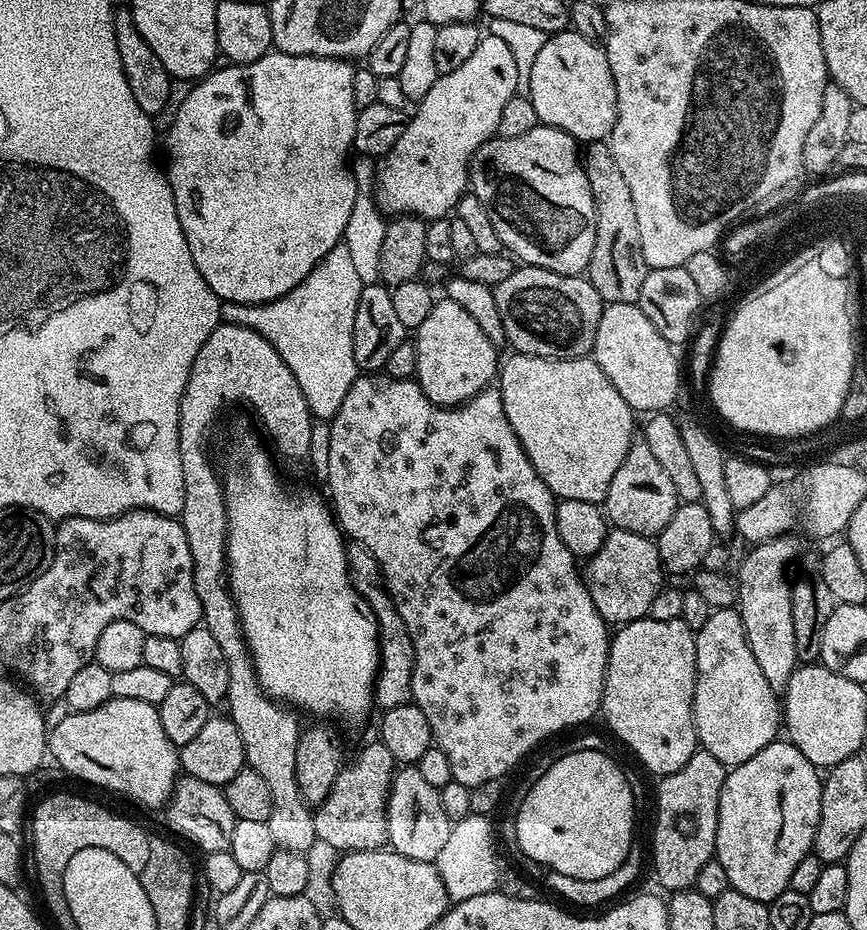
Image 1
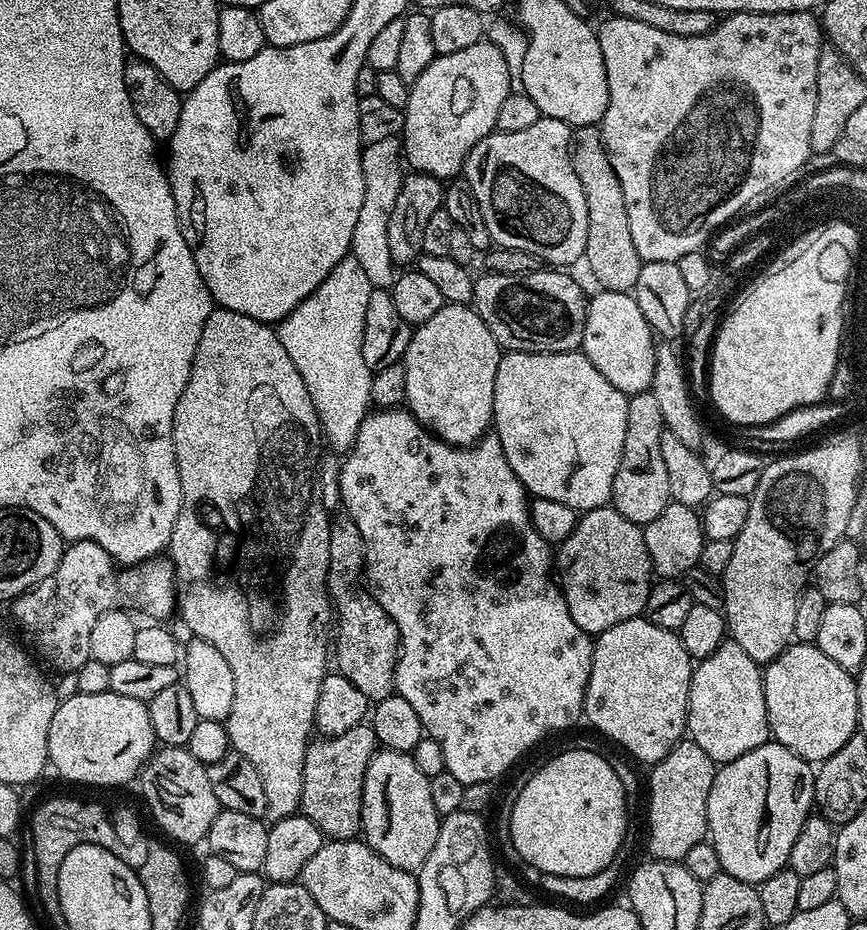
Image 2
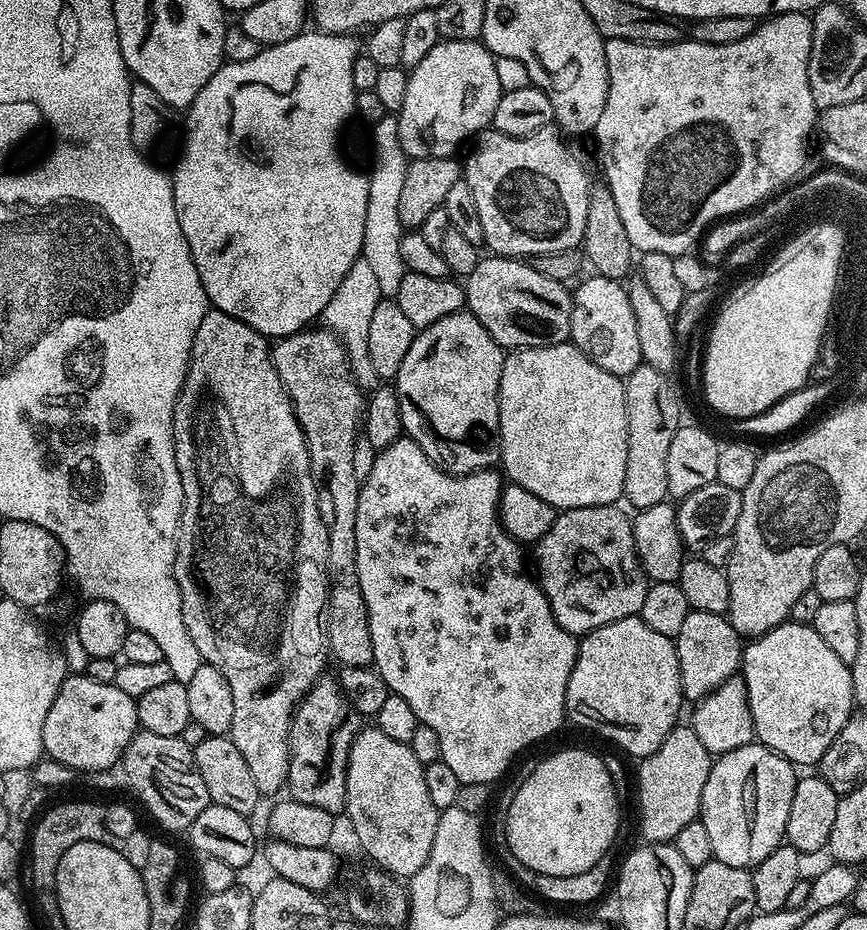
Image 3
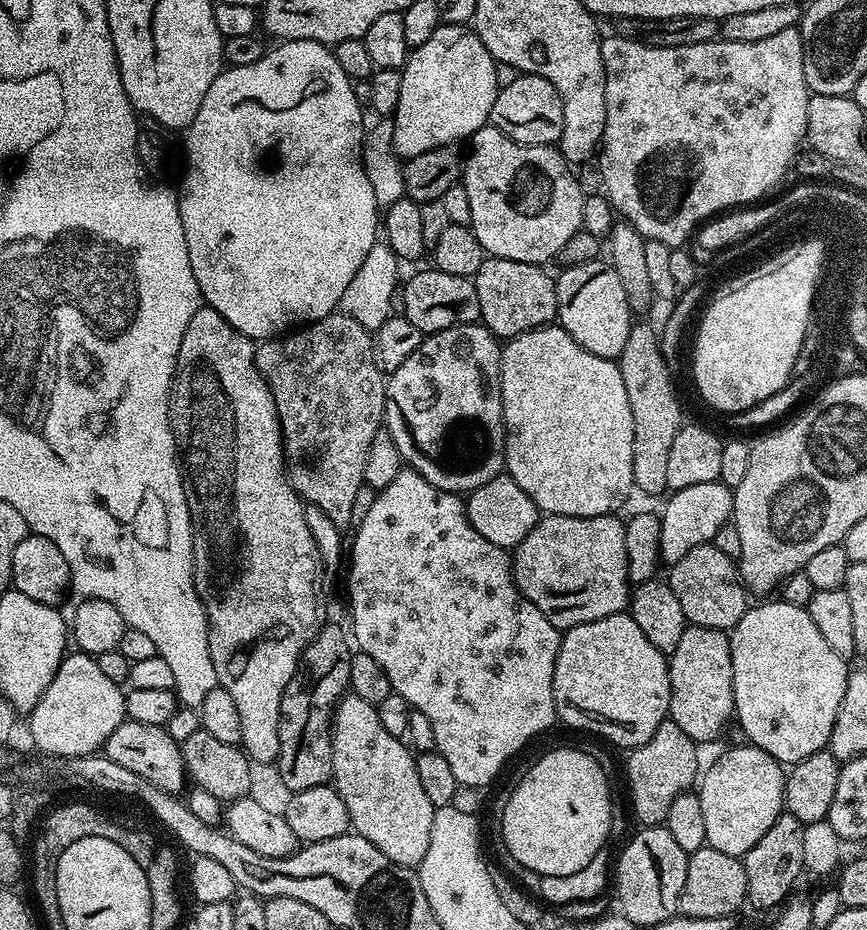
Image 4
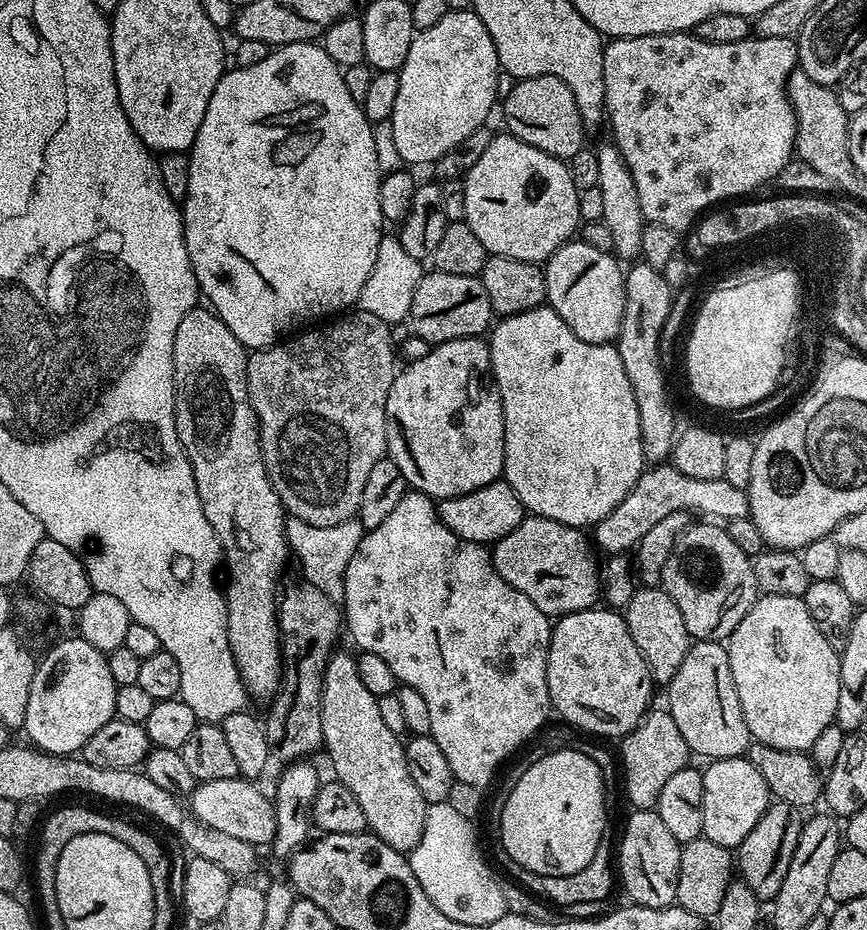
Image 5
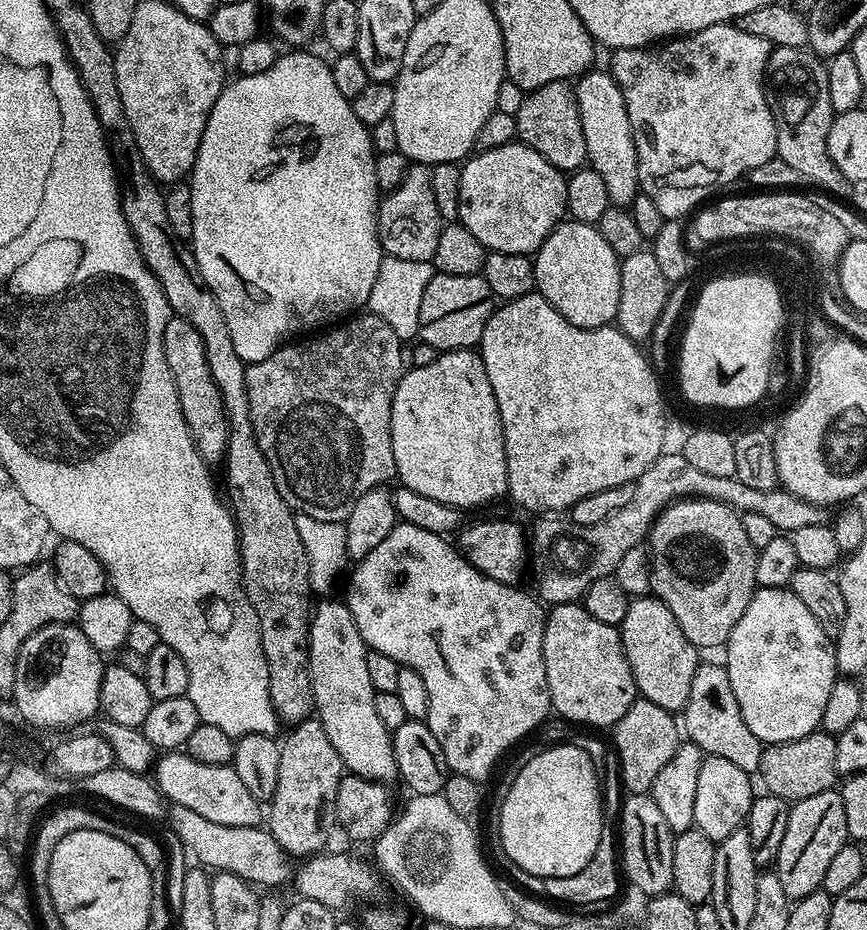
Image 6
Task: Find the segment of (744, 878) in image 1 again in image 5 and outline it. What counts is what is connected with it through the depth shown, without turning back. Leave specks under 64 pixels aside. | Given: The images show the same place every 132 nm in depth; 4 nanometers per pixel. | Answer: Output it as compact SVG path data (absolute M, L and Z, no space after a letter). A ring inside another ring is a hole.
M747 757L713 760L703 769L702 826L704 837L729 850L739 848L740 843L754 830L758 818L768 809L770 793L762 774Z

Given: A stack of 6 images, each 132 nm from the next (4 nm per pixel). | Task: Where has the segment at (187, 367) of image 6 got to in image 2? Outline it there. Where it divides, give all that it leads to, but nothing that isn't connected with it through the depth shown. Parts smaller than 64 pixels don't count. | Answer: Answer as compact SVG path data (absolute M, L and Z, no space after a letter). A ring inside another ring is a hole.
M219 306L213 307L212 312L206 318L206 326L202 326L202 338L198 338L198 350L194 350L194 362L190 366L190 378L186 382L186 390L178 398L178 406L174 406L174 418L172 419L172 441L174 442L174 454L178 466L178 478L182 482L182 506L178 510L178 518L174 522L172 531L172 542L170 545L170 559L176 567L176 607L178 616L182 623L190 629L193 637L198 640L210 642L226 658L230 670L234 670L234 706L230 706L230 714L226 721L228 729L228 742L231 751L242 754L258 770L262 777L262 787L266 794L267 819L275 822L294 816L300 812L300 799L302 798L302 770L306 762L306 750L310 743L310 737L314 732L316 723L316 707L318 706L318 690L322 690L322 682L330 668L330 640L324 637L324 627L330 624L330 601L328 599L328 567L330 566L330 530L332 524L328 520L328 512L324 509L324 492L320 489L320 444L322 445L322 433L320 420L316 416L316 407L312 401L312 395L306 390L306 382L302 382L302 374L298 374L298 366L290 362L290 354L286 354L286 346L278 338L276 328L270 324L263 324L261 320L248 317L247 314L238 314L238 310L226 310Z

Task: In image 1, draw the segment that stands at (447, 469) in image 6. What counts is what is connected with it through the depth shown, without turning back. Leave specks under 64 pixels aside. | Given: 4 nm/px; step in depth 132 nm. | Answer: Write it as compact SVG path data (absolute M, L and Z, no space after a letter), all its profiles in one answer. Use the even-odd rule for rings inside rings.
M447 298L437 299L432 305L426 322L415 329L414 343L418 354L415 381L430 398L441 406L459 406L483 388L489 387L498 376L497 345L482 334L482 329L458 302Z

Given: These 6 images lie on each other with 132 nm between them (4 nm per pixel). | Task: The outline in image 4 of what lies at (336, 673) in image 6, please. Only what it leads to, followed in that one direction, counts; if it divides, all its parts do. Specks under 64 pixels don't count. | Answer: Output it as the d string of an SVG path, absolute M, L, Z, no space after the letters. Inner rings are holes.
M345 694L340 697L332 713L331 783L338 790L342 802L346 802L351 831L355 835L366 838L366 842L374 842L374 846L378 846L378 850L382 850L390 862L398 862L407 868L415 869L422 858L426 858L426 846L430 846L430 826L434 822L436 809L430 798L426 798L422 782L418 782L416 756L401 737L386 734L376 705L366 702L366 698Z

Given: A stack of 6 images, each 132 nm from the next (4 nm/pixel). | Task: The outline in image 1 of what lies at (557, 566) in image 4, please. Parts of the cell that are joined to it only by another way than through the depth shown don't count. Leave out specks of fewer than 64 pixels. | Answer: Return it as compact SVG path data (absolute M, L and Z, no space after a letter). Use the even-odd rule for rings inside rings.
M613 527L587 564L586 583L590 598L598 614L602 614L602 618L612 626L645 619L650 610L650 602L658 598L660 589L666 584L666 573L655 539L634 534L630 530Z

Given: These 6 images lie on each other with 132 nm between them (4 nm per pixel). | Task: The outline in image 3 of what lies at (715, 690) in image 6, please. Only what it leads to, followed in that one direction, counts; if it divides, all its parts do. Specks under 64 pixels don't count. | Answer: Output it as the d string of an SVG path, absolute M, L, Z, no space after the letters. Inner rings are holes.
M690 610L674 639L680 667L680 684L684 688L685 701L702 701L741 671L742 637L738 630L734 630L727 615L719 616Z

